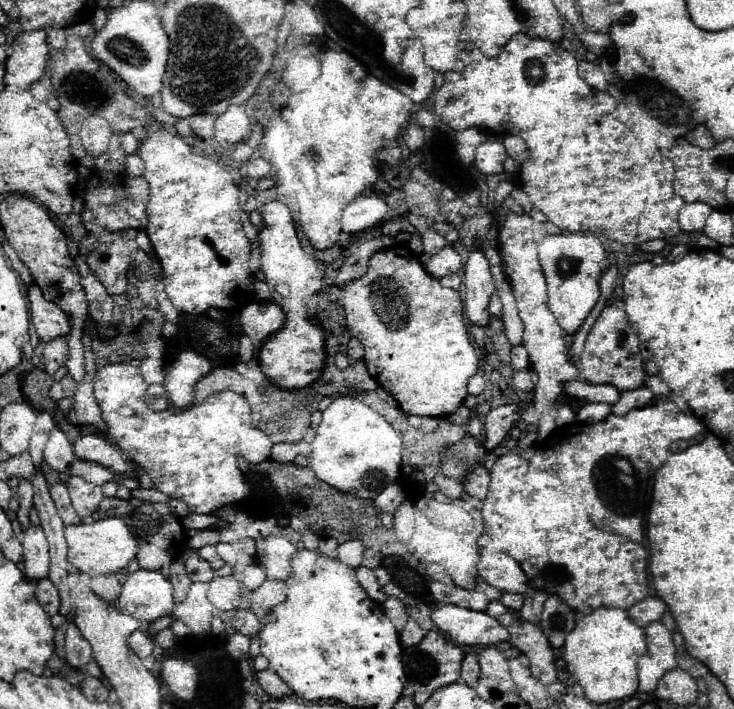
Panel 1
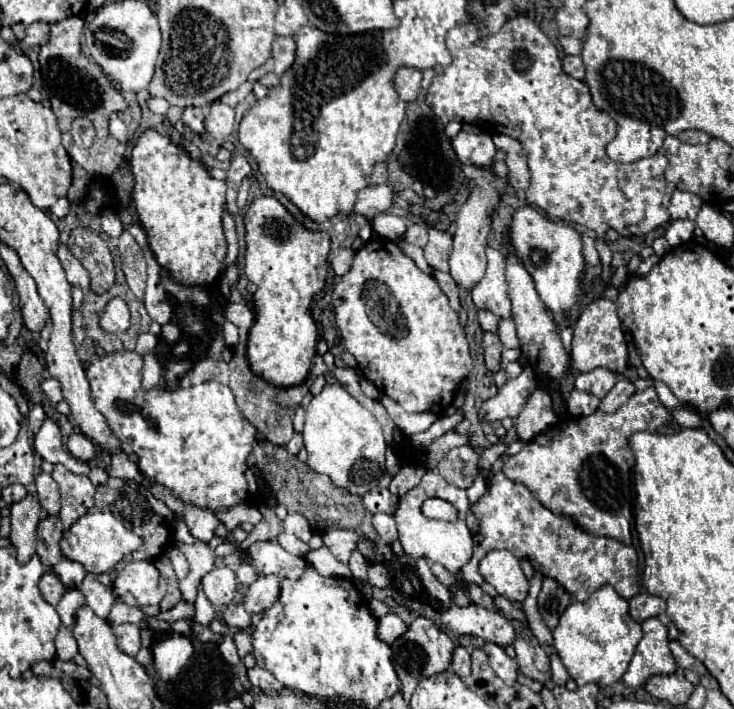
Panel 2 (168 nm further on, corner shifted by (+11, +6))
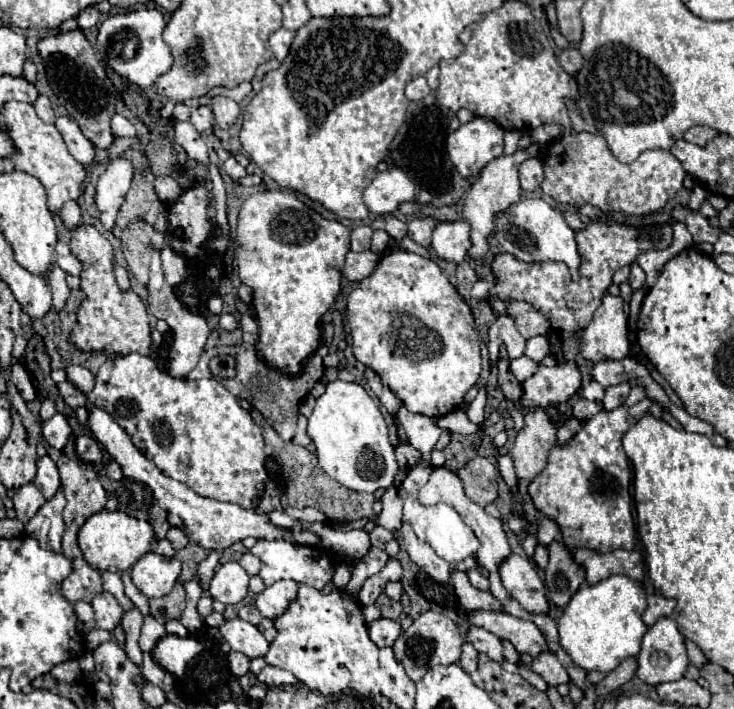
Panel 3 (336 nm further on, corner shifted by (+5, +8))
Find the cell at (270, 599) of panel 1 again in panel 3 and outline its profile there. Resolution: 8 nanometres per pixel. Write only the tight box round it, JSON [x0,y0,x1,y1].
[255,580,299,620]

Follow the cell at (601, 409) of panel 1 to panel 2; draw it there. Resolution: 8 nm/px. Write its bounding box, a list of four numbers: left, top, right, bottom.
[567,390,601,416]

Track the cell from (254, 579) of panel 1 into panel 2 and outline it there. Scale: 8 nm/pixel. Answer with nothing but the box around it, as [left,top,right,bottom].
[235,560,257,586]

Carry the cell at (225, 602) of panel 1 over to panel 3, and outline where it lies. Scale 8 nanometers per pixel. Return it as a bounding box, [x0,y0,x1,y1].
[209,562,249,604]

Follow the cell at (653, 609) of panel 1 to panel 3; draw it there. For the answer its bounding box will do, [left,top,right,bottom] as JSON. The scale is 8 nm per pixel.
[643,594,675,626]

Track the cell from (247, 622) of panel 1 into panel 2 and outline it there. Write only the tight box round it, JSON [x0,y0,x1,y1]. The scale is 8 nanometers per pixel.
[221,604,251,630]

